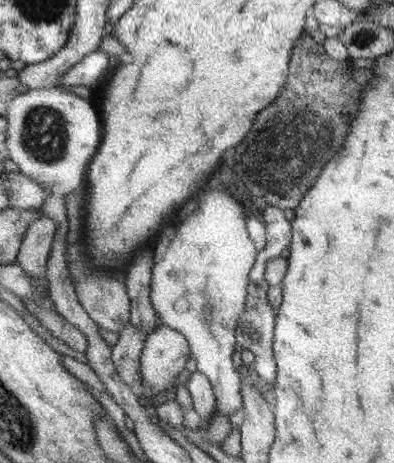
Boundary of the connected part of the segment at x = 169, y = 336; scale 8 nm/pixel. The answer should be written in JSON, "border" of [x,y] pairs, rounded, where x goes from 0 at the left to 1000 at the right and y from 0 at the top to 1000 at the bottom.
{"border":[[[414,700],[371,724],[355,765],[355,816],[381,834],[381,849],[409,862],[431,860],[444,816],[472,797],[482,771],[475,734]]]}

